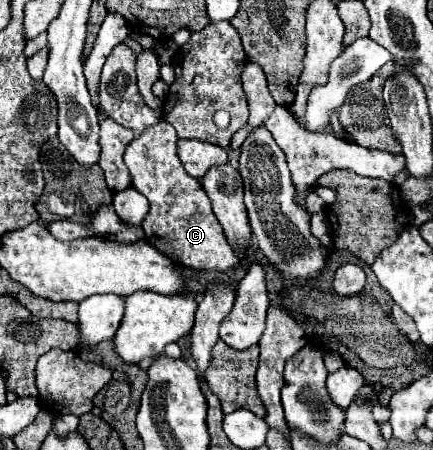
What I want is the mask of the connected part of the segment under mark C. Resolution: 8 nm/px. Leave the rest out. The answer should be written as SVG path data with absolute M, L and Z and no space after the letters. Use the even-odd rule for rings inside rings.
M161 120L153 124L153 128L147 128L143 134L133 138L125 148L123 158L131 172L133 188L147 196L151 204L151 210L143 224L145 240L169 256L173 262L179 262L187 268L229 272L239 266L241 256L235 252L229 240L225 240L225 232L215 220L201 182L189 176L185 168L181 168L181 160L177 156L177 140L179 138L175 134L175 128L167 120Z

